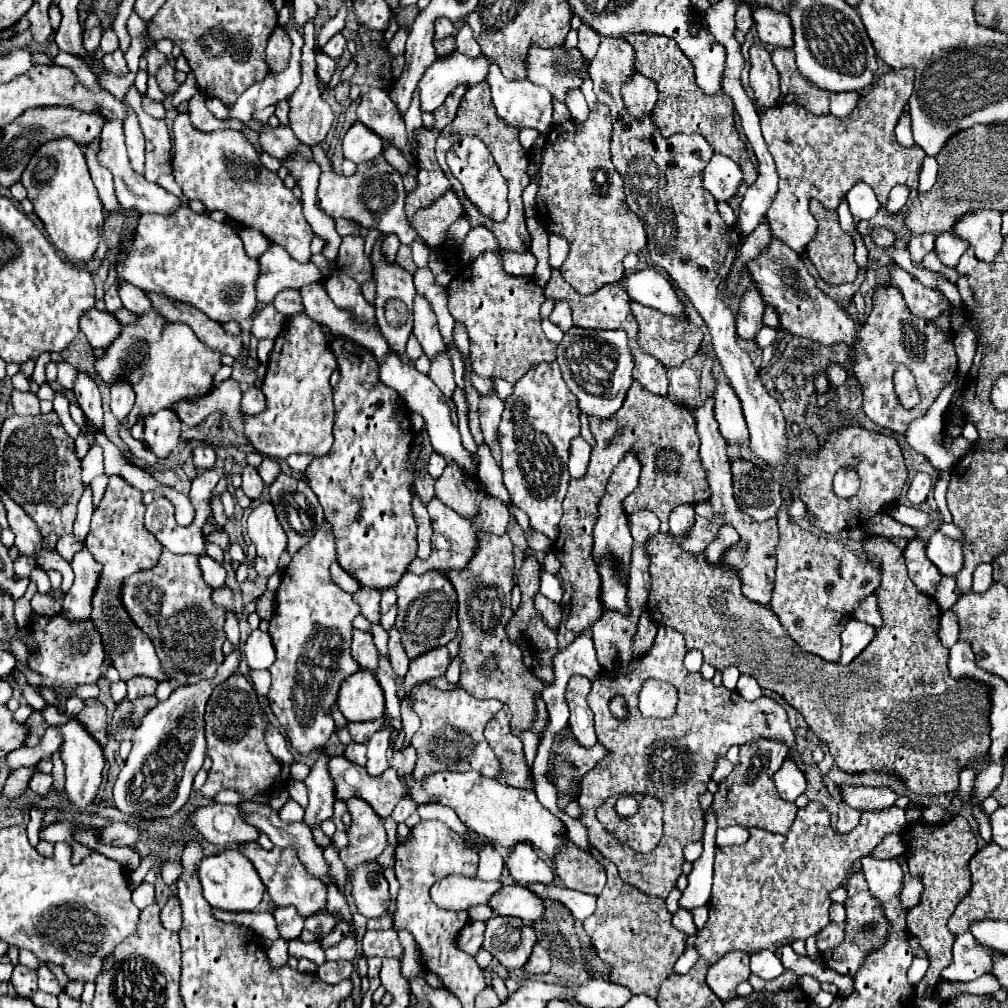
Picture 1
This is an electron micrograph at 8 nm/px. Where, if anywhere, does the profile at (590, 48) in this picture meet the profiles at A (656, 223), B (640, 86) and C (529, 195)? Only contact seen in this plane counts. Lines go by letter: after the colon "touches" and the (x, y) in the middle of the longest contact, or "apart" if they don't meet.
A: touches (597, 50)
B: apart
C: apart

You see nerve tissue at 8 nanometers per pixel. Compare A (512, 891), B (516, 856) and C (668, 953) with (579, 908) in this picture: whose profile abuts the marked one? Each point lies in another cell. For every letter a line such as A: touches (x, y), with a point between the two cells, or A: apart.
A: touches (533, 892)
B: touches (539, 882)
C: touches (595, 910)

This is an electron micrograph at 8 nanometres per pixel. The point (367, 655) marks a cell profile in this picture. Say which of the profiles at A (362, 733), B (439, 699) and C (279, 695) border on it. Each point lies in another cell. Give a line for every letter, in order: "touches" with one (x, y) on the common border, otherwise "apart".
A: apart
B: apart
C: touches (350, 650)

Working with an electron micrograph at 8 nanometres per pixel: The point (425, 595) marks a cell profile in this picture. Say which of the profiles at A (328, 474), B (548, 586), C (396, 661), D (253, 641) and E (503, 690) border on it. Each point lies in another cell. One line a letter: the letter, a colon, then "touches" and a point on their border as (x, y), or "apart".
A: touches (399, 580)
B: apart
C: touches (400, 643)
D: apart
E: touches (456, 599)

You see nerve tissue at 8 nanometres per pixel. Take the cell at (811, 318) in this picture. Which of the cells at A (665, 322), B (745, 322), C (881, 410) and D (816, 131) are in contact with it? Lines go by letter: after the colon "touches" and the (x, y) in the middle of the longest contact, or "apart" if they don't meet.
A: apart
B: touches (759, 294)
C: touches (857, 338)
D: touches (787, 245)

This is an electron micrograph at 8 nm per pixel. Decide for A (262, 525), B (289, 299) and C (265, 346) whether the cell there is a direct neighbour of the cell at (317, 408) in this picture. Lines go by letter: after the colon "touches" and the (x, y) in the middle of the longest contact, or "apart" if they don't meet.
A: apart
B: touches (295, 315)
C: touches (271, 351)

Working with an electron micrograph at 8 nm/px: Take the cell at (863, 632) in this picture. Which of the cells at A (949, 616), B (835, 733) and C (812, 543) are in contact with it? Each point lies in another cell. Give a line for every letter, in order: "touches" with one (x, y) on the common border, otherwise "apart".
A: apart
B: touches (861, 651)
C: touches (839, 639)

